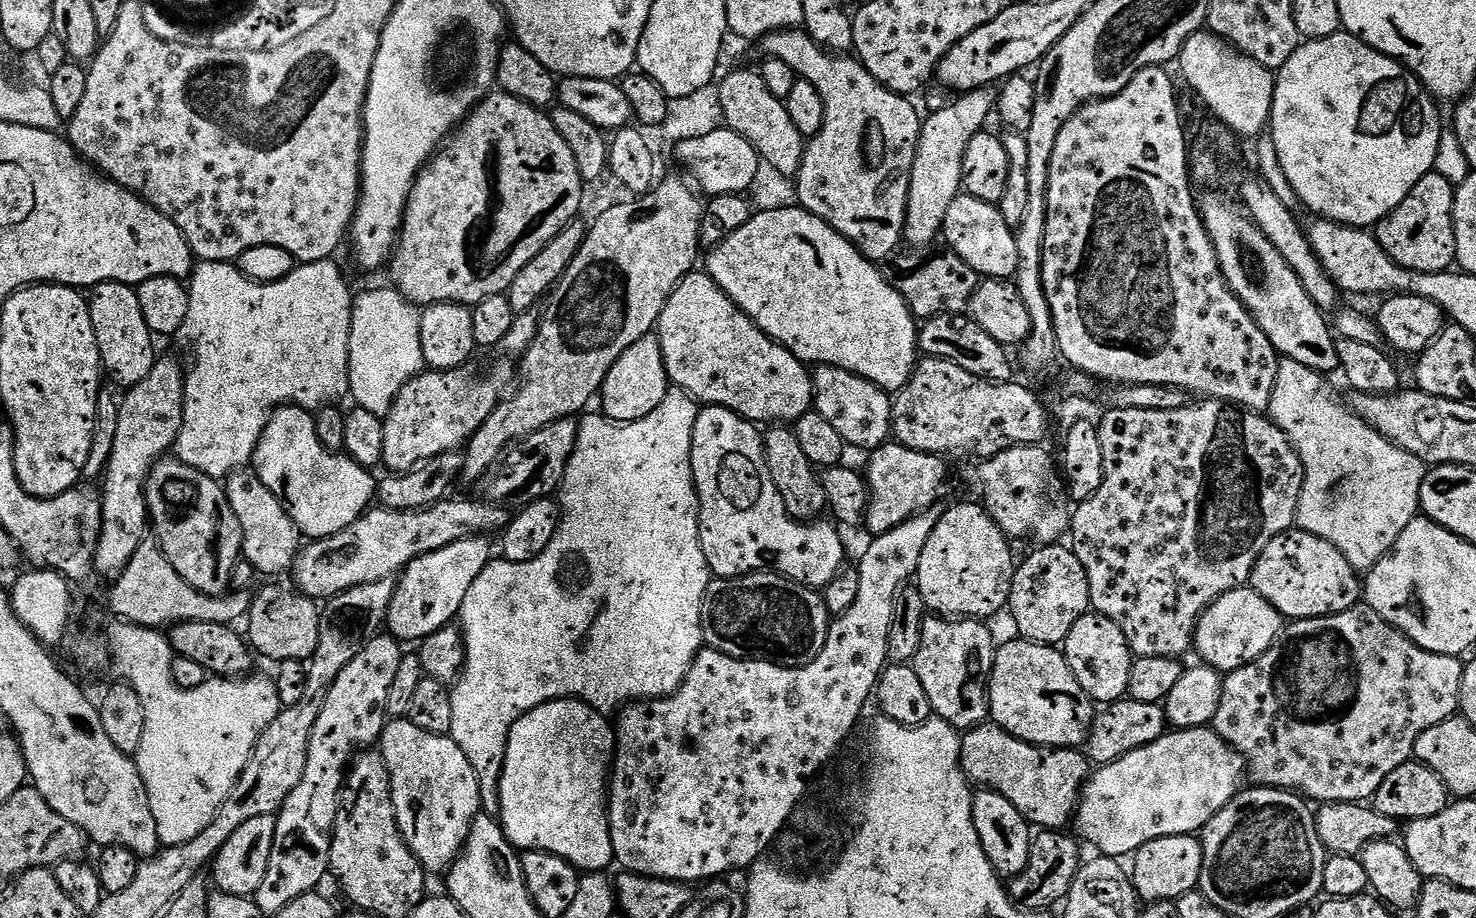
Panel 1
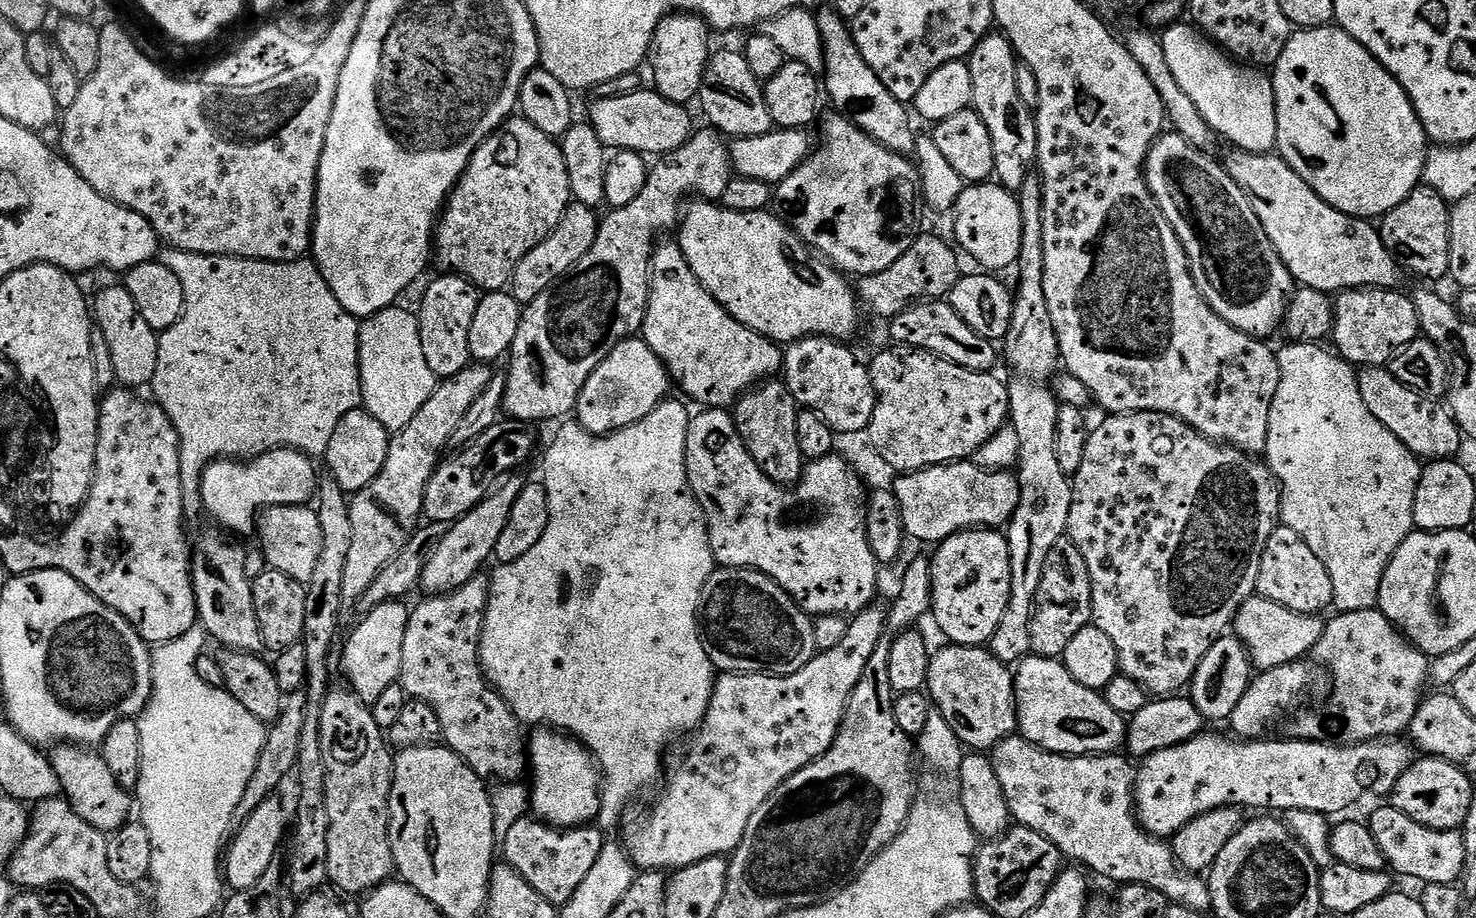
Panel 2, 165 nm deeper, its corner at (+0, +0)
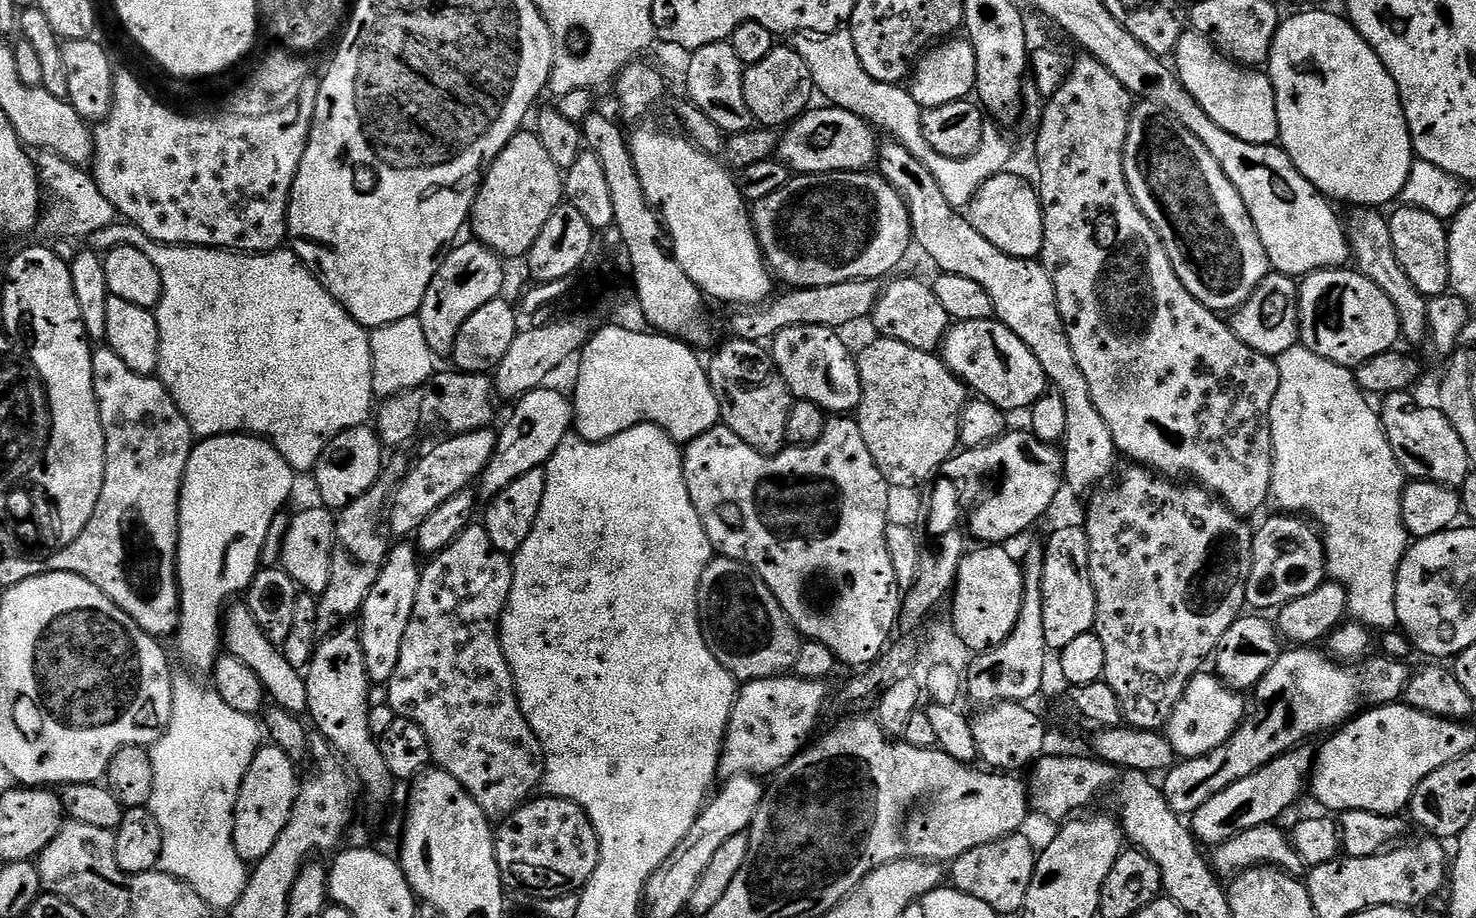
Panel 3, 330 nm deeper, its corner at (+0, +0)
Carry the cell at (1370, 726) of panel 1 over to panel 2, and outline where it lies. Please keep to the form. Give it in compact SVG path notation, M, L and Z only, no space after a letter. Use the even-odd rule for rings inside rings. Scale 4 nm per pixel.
M1376 608L1370 610L1354 610L1353 612L1341 612L1333 615L1333 620L1330 619L1325 623L1324 633L1322 638L1318 638L1314 649L1314 659L1321 668L1325 669L1330 677L1330 697L1332 701L1328 704L1328 713L1325 714L1324 720L1316 712L1308 712L1309 710L1301 710L1287 721L1287 735L1294 740L1324 740L1325 737L1331 738L1337 744L1368 744L1372 740L1383 740L1385 738L1396 738L1401 734L1407 733L1408 727L1412 724L1414 714L1420 709L1420 703L1425 699L1426 691L1424 687L1430 684L1430 660L1425 656L1420 649L1414 645L1400 633L1400 629L1391 624L1387 618L1382 615Z

